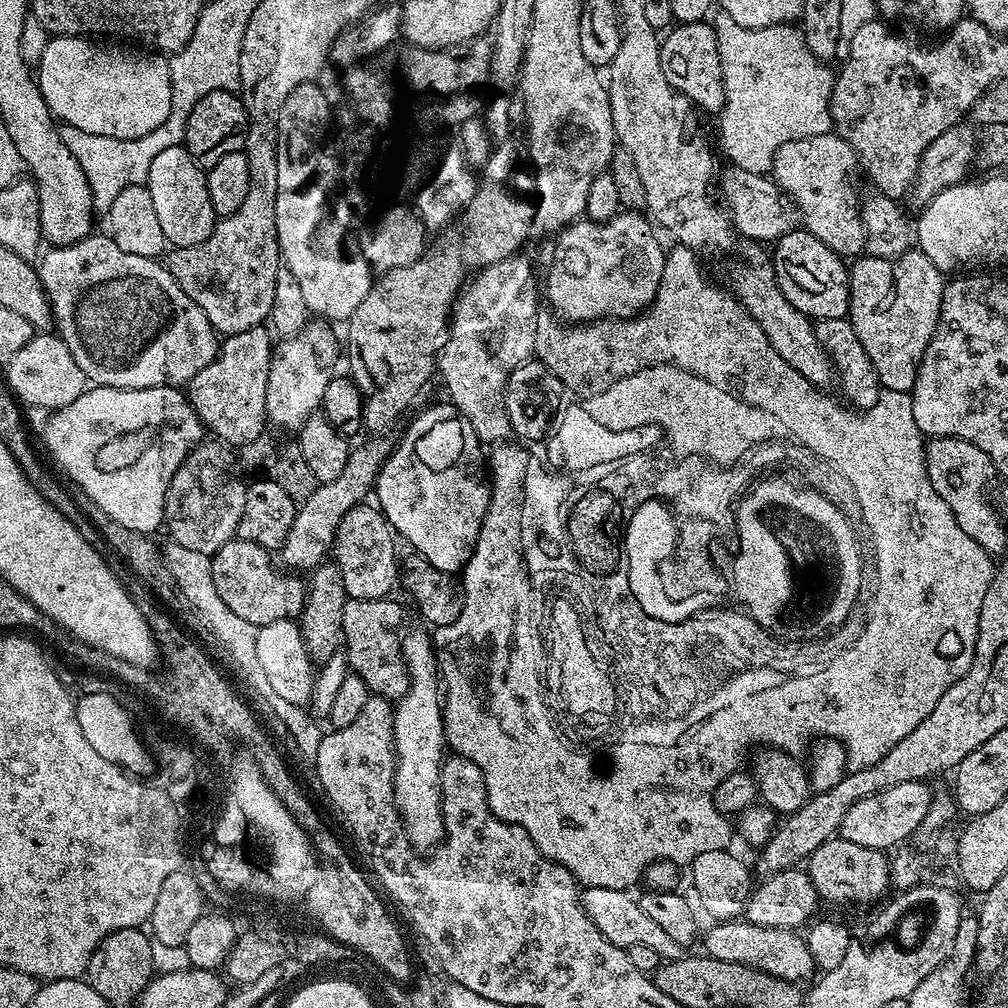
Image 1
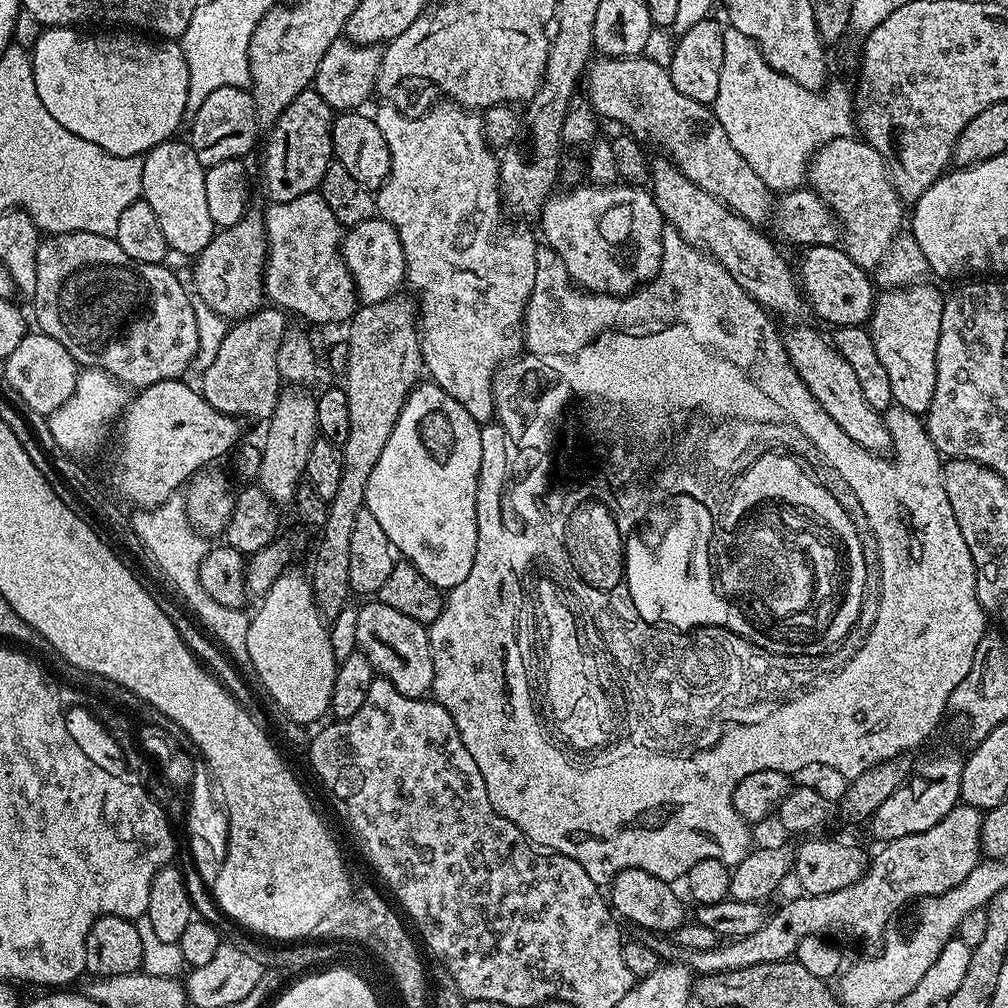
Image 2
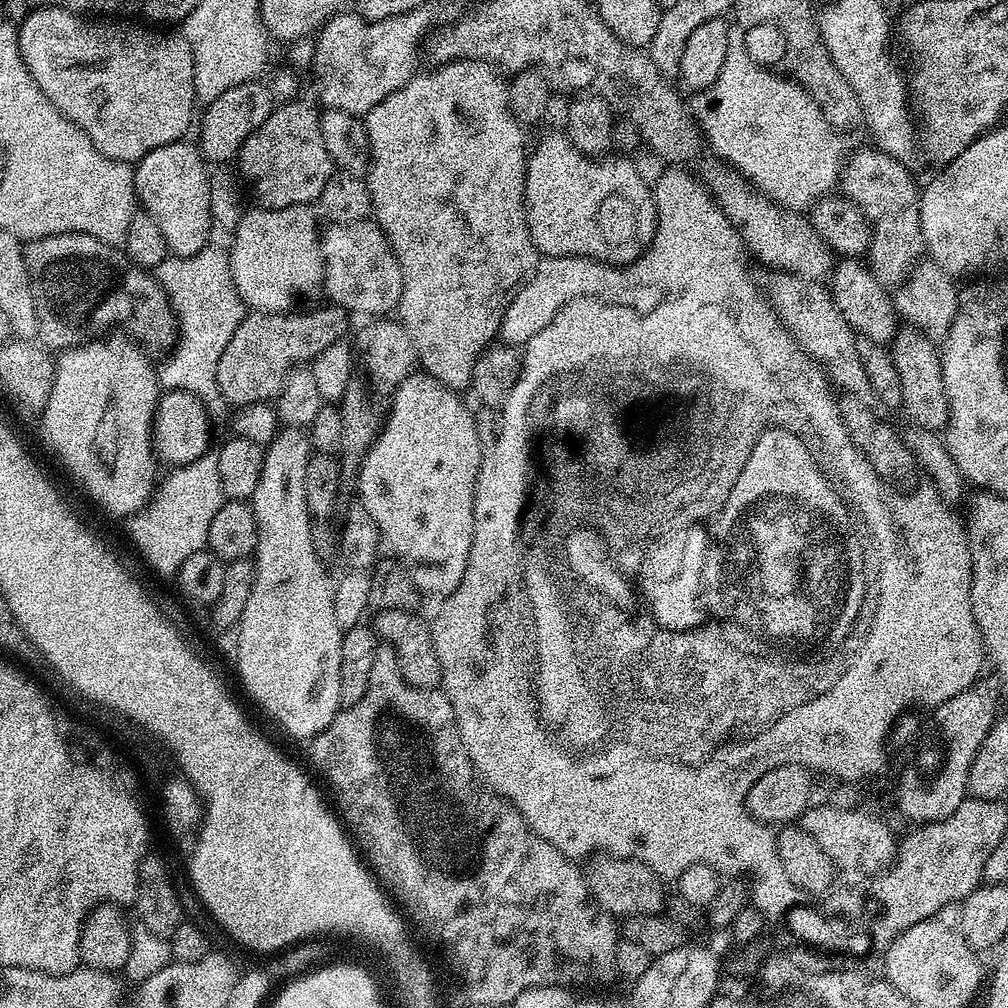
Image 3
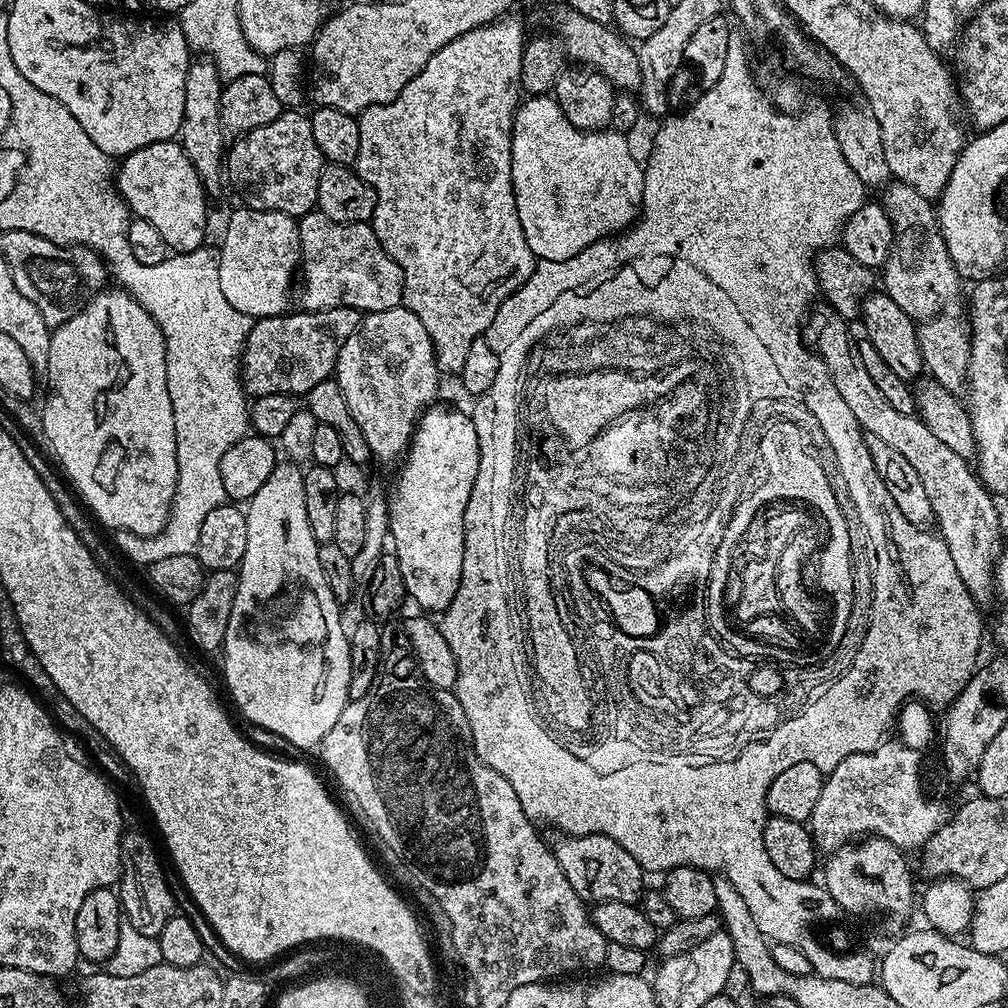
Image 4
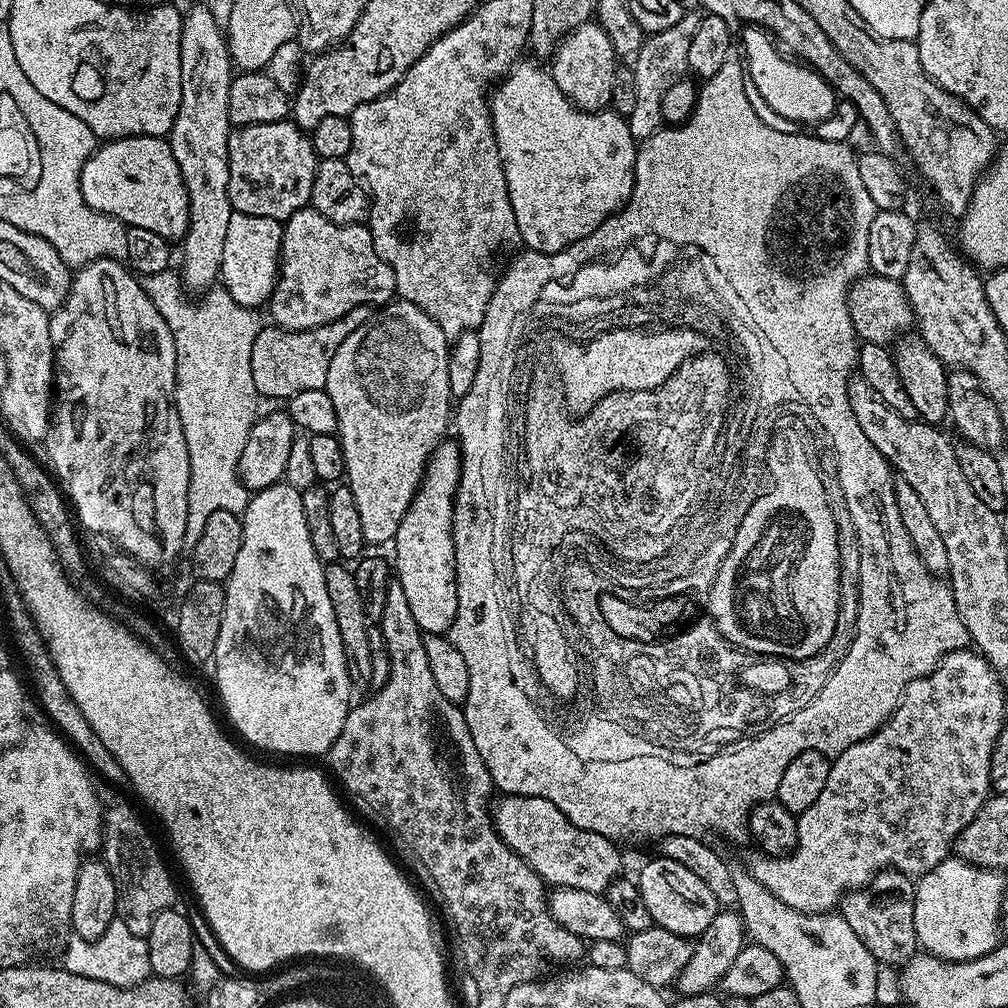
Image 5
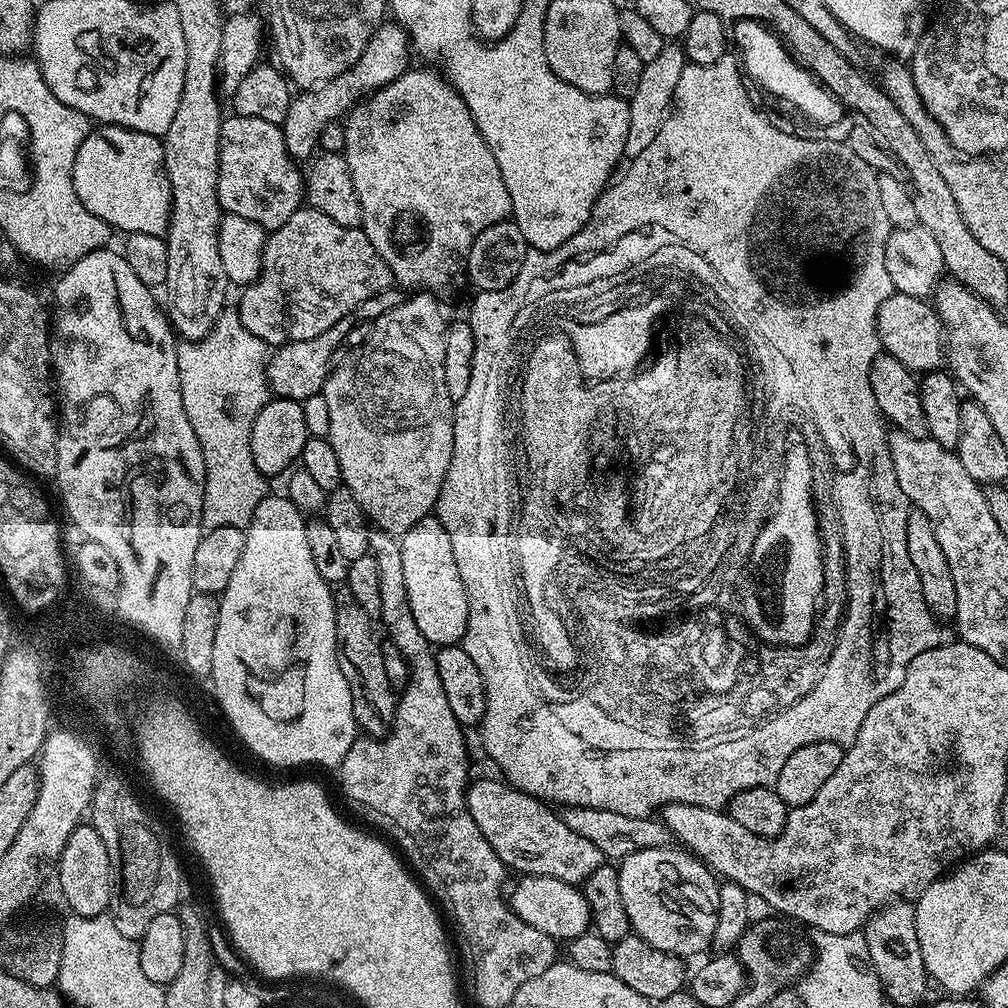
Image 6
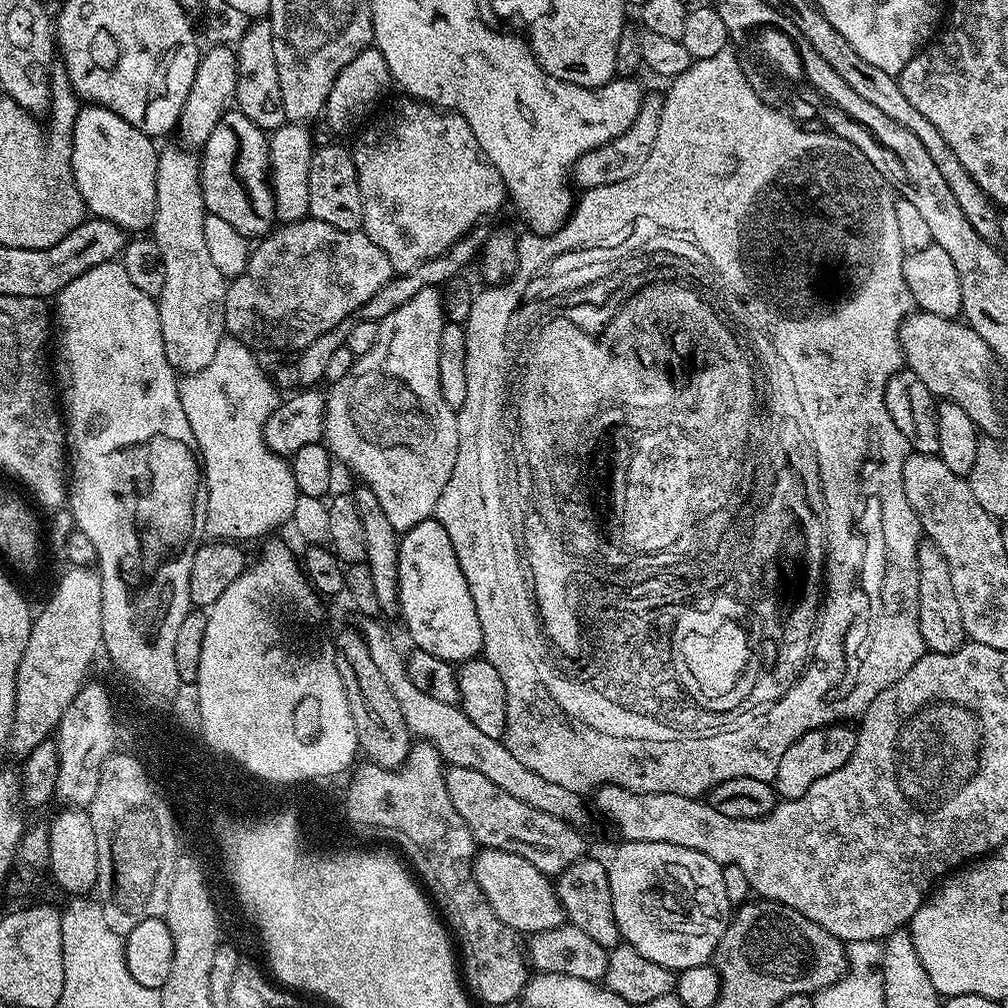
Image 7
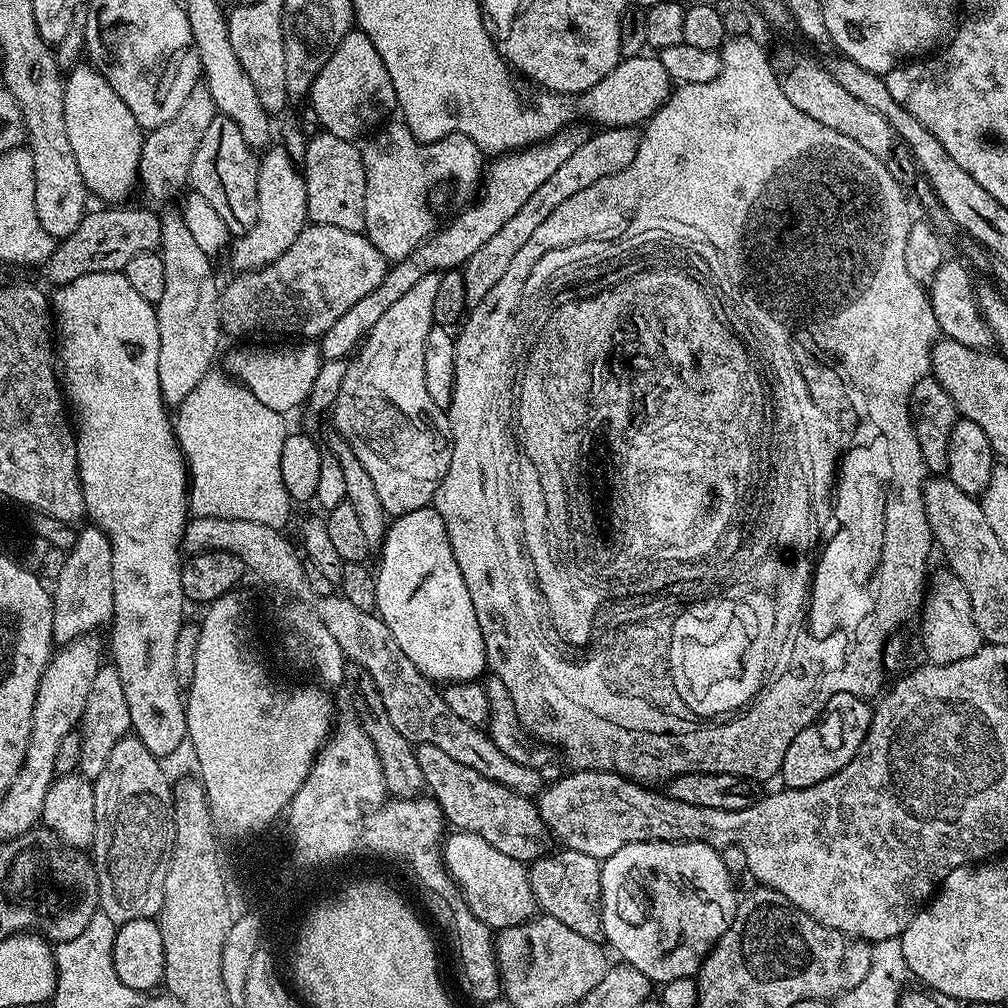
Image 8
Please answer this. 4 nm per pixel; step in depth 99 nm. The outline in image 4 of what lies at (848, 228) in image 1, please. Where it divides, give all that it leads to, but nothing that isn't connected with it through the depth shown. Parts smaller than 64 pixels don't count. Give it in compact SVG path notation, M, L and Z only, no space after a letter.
M895 180L883 192L882 203L894 230L893 244L882 269L883 291L906 310L911 320L927 322L941 315L943 304L952 304L959 298L962 278L946 250L933 201Z

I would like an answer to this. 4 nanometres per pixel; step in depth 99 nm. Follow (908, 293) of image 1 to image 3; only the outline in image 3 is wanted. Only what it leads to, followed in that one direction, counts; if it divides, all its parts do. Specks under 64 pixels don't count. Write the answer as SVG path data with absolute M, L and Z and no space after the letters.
M904 326L892 339L890 351L898 370L898 382L902 382L902 412L908 415L907 423L925 432L943 433L948 426L948 402L942 378L941 349L917 328Z

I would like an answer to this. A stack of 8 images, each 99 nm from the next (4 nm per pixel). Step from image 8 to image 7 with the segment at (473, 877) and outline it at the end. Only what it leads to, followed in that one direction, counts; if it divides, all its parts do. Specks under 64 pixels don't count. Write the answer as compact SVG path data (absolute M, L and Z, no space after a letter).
M484 848L476 853L474 871L478 886L490 902L494 914L498 914L498 918L516 932L535 934L565 927L564 903L558 898L555 883L538 870L538 866L530 866L526 858Z

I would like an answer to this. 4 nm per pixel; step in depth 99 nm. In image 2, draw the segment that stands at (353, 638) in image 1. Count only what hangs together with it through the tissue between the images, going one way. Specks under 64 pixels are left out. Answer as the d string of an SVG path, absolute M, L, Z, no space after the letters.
M372 598L369 604L358 607L358 638L356 646L363 652L375 671L385 680L389 680L406 698L423 700L431 693L434 682L434 658L428 641L428 629L425 625L406 618L402 610L393 610L379 598Z

